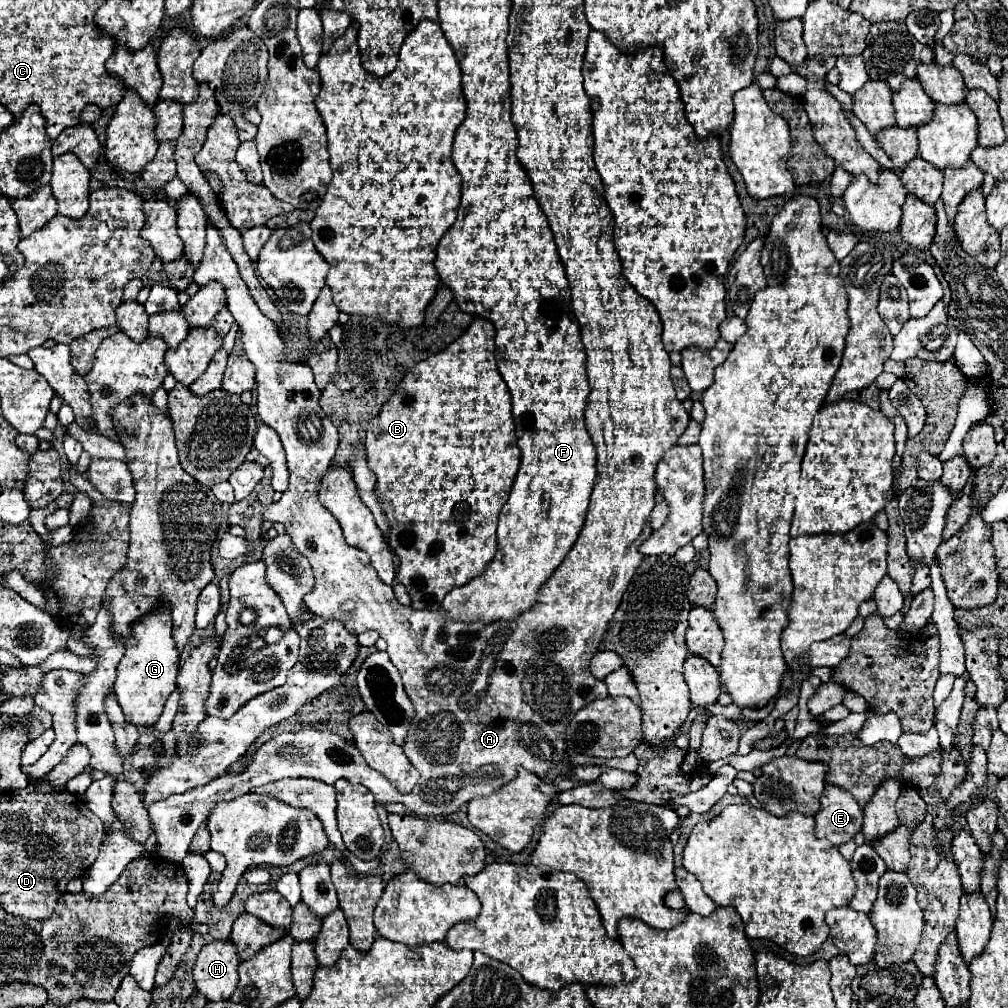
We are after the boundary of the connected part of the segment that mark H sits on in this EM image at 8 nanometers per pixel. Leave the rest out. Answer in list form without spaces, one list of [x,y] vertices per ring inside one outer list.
[[[230,939],[204,945],[192,969],[198,991],[204,993],[208,1001],[230,999],[238,985],[238,965],[240,957]]]

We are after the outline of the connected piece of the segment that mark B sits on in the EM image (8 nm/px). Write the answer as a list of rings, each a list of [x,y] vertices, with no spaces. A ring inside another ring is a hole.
[[[476,317],[472,321],[472,325],[468,327],[468,331],[464,335],[460,335],[456,341],[452,341],[446,349],[430,355],[428,359],[420,361],[404,379],[402,383],[396,387],[396,393],[386,401],[388,405],[382,405],[382,411],[368,423],[368,431],[366,431],[366,455],[368,455],[368,467],[376,473],[378,477],[378,489],[376,495],[384,507],[384,513],[390,521],[390,537],[388,537],[388,545],[392,547],[392,551],[400,557],[400,573],[398,573],[398,581],[406,587],[408,595],[412,597],[412,607],[414,609],[428,609],[428,611],[436,611],[446,593],[452,591],[454,587],[462,587],[466,585],[470,579],[474,579],[476,575],[482,573],[482,569],[486,569],[488,561],[492,561],[494,553],[496,553],[496,523],[498,523],[498,513],[502,509],[502,505],[508,501],[508,491],[514,483],[514,477],[518,473],[518,465],[520,465],[520,449],[516,445],[516,431],[514,431],[514,417],[512,417],[512,399],[508,393],[508,387],[496,367],[496,359],[494,359],[494,325],[482,317]]]

